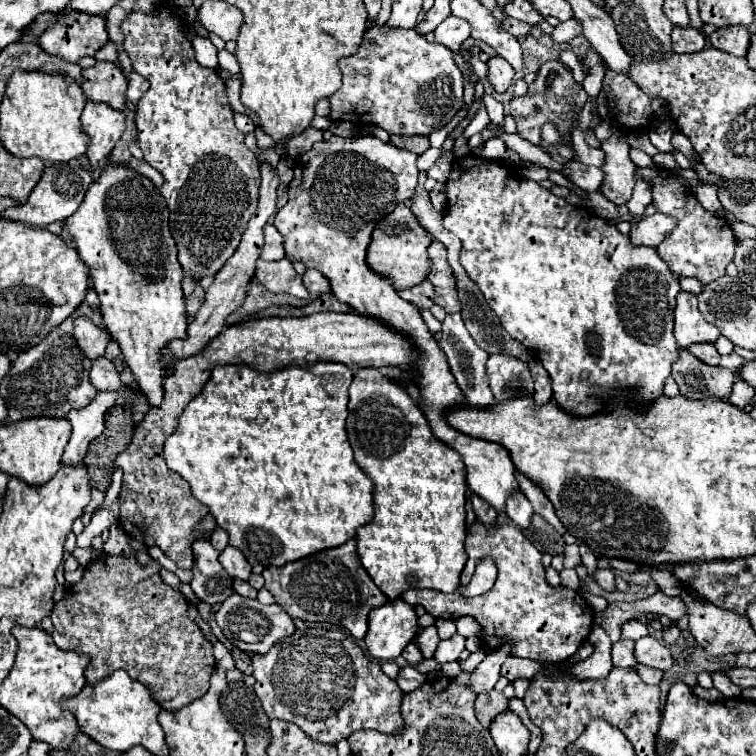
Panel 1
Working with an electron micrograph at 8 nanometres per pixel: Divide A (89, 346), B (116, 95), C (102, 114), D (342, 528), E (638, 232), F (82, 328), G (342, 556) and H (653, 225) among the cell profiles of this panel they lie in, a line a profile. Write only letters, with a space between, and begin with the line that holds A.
A F
B
C
D
E H
G

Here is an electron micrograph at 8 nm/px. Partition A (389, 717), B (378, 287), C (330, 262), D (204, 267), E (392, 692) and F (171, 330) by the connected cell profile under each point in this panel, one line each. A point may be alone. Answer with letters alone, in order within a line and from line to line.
A E
B C
D
F

